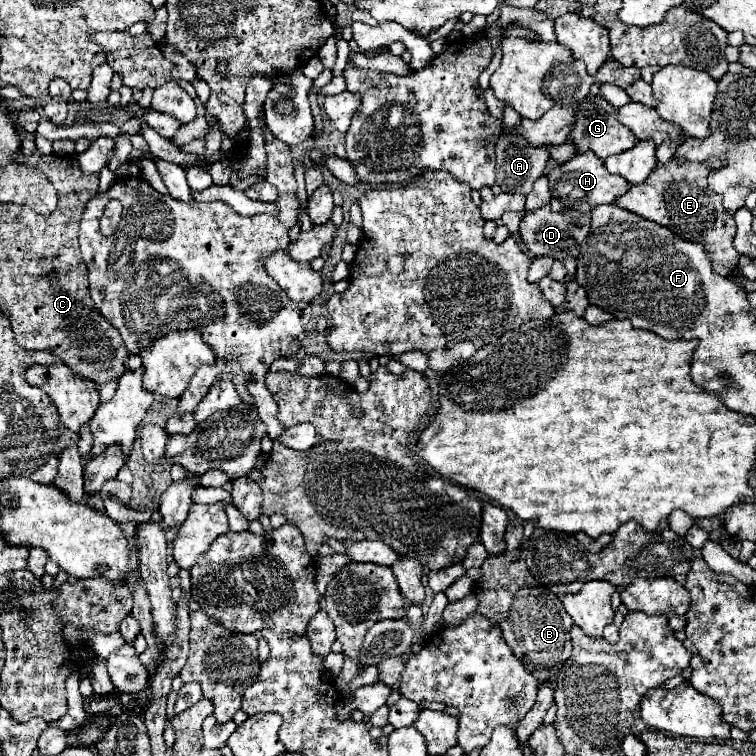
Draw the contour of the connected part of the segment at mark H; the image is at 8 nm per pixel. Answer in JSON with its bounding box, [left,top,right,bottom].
[548,152,630,210]

